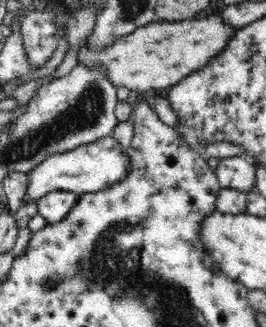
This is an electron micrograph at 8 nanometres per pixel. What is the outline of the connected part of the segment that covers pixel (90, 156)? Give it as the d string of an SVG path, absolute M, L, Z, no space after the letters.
M105 137L96 142L78 147L70 152L48 156L42 163L32 168L27 174L28 185L22 203L36 202L51 191L72 191L77 194L100 191L107 185L122 181L129 171L129 159L126 151L114 137Z

